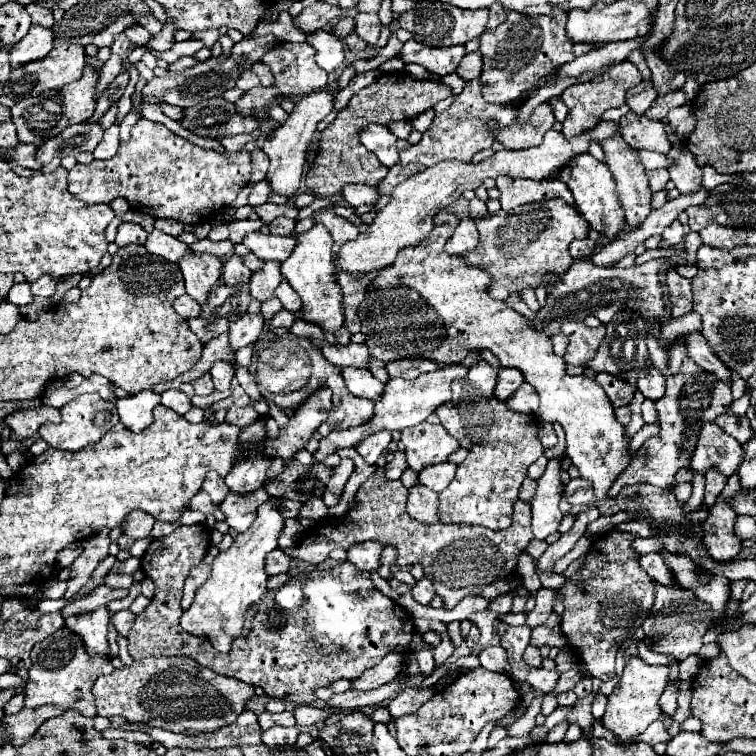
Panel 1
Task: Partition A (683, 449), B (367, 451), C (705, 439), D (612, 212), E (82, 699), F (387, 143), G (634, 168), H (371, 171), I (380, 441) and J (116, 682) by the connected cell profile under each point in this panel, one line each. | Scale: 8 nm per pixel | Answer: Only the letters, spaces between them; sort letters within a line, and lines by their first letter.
A
B I
C
D
E
F
G
H
J

